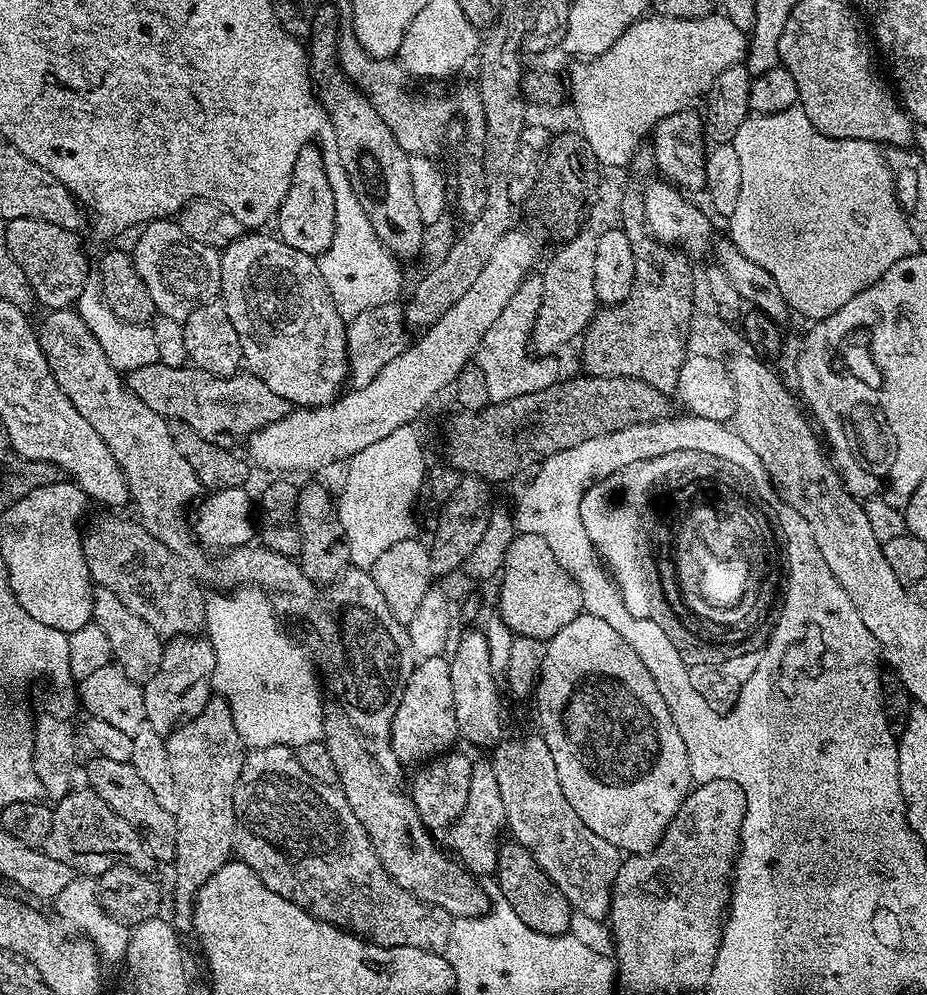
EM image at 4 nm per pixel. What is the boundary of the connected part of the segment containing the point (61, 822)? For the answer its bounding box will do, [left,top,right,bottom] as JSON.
[42,787,158,878]

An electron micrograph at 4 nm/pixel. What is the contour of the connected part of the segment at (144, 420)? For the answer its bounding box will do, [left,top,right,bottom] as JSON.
[38,308,418,778]

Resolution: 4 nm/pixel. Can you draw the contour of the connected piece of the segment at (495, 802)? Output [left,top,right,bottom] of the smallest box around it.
[446,763,507,878]

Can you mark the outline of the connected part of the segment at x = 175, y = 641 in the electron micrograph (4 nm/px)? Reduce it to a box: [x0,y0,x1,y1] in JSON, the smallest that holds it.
[142,635,215,734]

